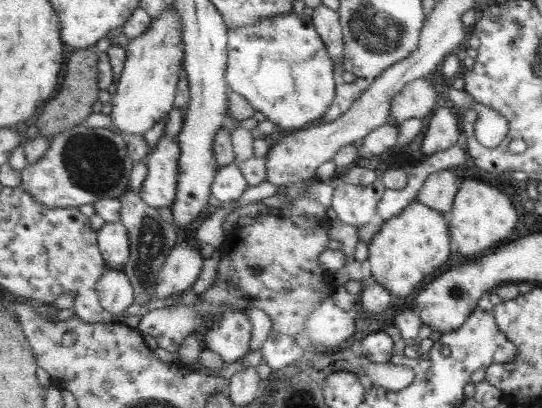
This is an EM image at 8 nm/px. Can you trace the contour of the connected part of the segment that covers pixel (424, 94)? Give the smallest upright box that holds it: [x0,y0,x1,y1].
[389,76,436,123]

